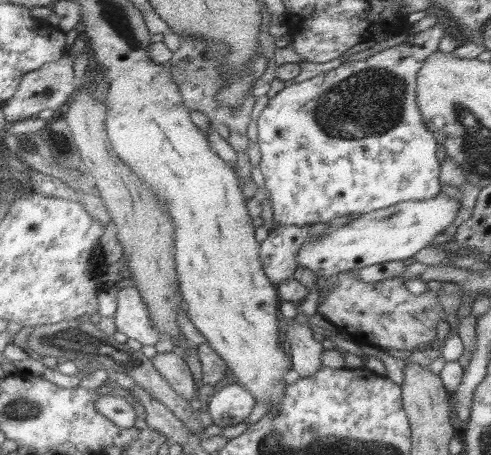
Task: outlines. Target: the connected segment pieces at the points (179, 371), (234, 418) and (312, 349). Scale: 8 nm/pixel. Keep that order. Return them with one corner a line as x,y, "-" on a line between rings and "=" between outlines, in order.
180,352
158,353
151,358
151,361
157,371
180,396
189,401
198,397
194,376
=
235,382
224,386
212,395
207,412
213,424
226,428
244,422
250,416
254,404
256,404
254,396
241,384
=
283,317
278,321
280,321
280,327
284,327
284,335
288,339
292,353
293,366
298,369
299,376
310,376
324,367
321,357
325,348
322,342
314,340
312,329
301,324
296,318

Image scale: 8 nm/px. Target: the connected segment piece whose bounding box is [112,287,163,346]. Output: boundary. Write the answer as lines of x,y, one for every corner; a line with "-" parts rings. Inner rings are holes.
122,288
117,294
117,309
112,316
117,332
125,334
128,340
138,341
144,346
155,346
163,339
153,327
147,304
142,300
139,290

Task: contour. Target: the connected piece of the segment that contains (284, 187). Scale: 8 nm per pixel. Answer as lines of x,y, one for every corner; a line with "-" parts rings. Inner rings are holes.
437,22
425,31
413,34
414,39
404,41
393,47
384,49
365,60
343,63
325,73
321,73
311,79
293,83
276,93
276,96
268,101
267,106
261,112
258,119
257,143
261,150
261,163
259,164
265,179
265,188
272,201
273,220
277,225
295,225
306,227
317,223
326,223
338,218
338,216
360,216
365,213
387,208
402,201
420,201
436,198
442,185
439,179
441,165
436,157
437,140
434,131
428,128
422,120
418,105
416,104
417,74
424,60
433,52
438,51
438,44
445,35
448,22

